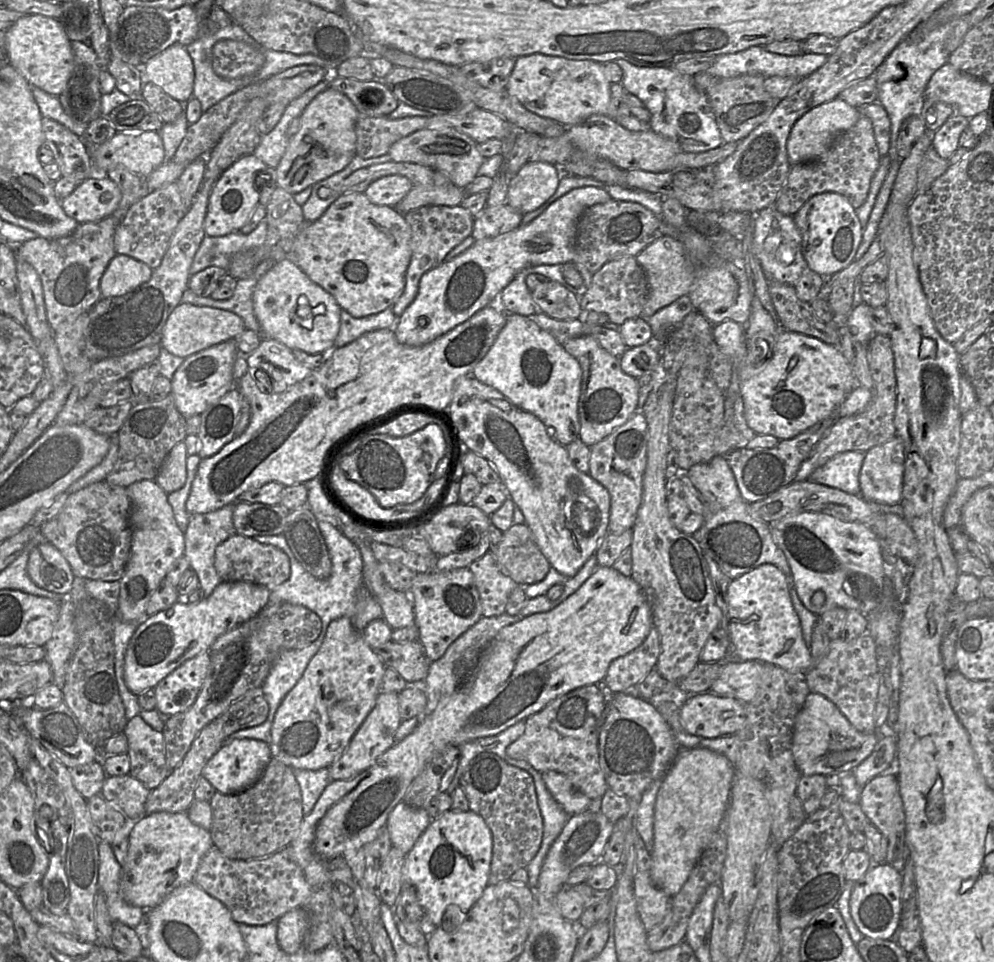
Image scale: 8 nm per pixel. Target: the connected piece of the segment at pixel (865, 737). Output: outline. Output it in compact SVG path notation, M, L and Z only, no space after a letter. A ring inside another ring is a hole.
M810 692L795 717L792 755L801 775L828 775L849 771L873 751L879 736L857 731L837 706L821 694Z

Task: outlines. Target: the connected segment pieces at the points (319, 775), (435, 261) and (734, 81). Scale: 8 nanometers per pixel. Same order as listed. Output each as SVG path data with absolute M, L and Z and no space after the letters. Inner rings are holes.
M322 768L315 771L293 769L293 772L300 787L305 817L312 812L322 793L332 781L330 769Z
M423 206L404 215L411 231L411 259L405 274L404 289L392 306L397 317L414 301L422 275L440 265L450 251L471 235L475 217L462 206Z
M740 75L720 78L706 92L721 136L725 143L739 142L753 129L762 124L773 112L779 99L772 97L764 88L766 77L762 75Z

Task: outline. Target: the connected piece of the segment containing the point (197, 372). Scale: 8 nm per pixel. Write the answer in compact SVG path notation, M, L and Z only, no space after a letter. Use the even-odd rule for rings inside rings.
M229 340L185 358L171 379L171 395L177 410L185 417L202 414L234 387L233 366L240 354L236 342Z

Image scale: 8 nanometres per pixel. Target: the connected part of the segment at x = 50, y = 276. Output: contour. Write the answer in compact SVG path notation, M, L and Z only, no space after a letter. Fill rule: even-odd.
M108 216L97 222L79 224L72 233L61 238L38 237L18 245L18 254L35 268L40 277L47 320L53 330L62 322L74 320L78 315L89 312L102 298L100 279L116 255L114 236L119 223L120 221L114 216Z

